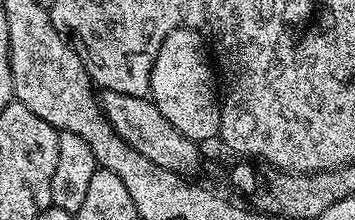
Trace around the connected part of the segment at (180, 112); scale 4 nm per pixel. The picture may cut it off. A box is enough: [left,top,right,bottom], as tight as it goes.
[149,28,221,144]

